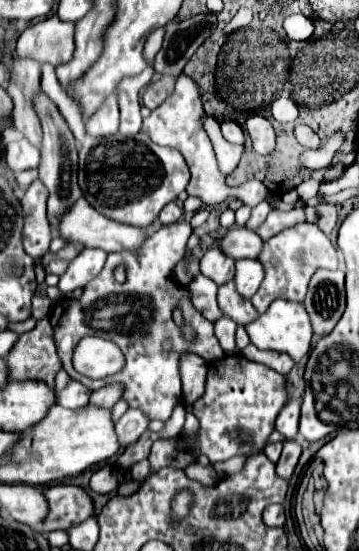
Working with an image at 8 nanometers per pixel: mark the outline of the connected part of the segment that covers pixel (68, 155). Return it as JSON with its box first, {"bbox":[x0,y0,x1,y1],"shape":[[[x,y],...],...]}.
{"bbox":[32,91,82,227],"shape":[[[42,91],[36,93],[36,99],[32,99],[32,107],[42,123],[42,131],[44,131],[44,143],[42,143],[42,159],[40,159],[40,181],[48,187],[50,197],[48,197],[48,219],[50,225],[56,227],[58,219],[56,215],[64,213],[76,199],[82,197],[82,191],[78,187],[78,153],[76,153],[76,145],[74,145],[74,135],[68,127],[68,123],[64,123],[64,117],[60,115],[58,107],[52,103],[52,99],[48,99],[48,95],[44,95]]]}

